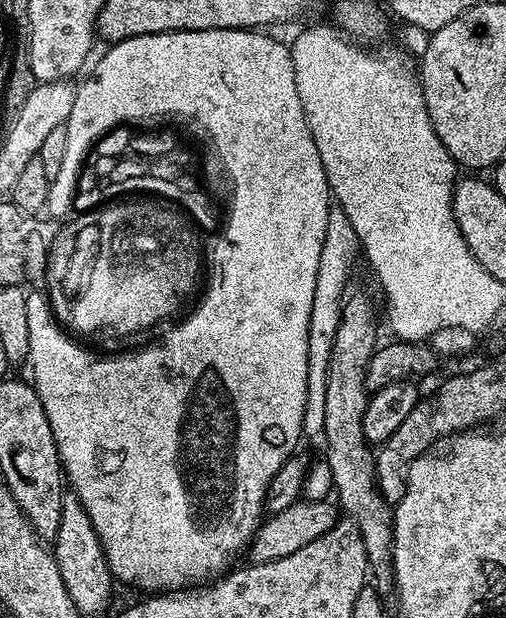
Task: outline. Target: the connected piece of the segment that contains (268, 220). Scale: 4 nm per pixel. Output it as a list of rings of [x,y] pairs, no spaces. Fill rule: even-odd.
[[[214,28],[213,30],[201,30],[200,32],[158,32],[157,34],[149,34],[148,36],[134,36],[128,40],[120,40],[112,43],[111,48],[99,60],[99,65],[95,68],[95,73],[88,78],[82,85],[78,85],[75,93],[75,101],[73,102],[73,110],[69,110],[69,118],[67,119],[67,133],[69,134],[67,148],[65,150],[65,159],[61,165],[61,170],[57,174],[57,178],[51,181],[51,189],[49,190],[49,198],[47,199],[46,211],[52,212],[55,216],[66,217],[67,211],[72,211],[75,203],[75,194],[80,187],[81,181],[79,176],[83,172],[83,162],[87,158],[87,152],[97,142],[97,138],[101,138],[103,128],[111,128],[111,123],[118,123],[119,120],[130,121],[138,125],[160,125],[167,126],[167,123],[172,120],[175,124],[184,124],[189,131],[195,136],[200,136],[203,140],[208,140],[211,143],[213,151],[219,155],[219,160],[223,163],[223,168],[227,171],[227,176],[231,179],[231,209],[228,210],[227,216],[225,212],[225,223],[222,225],[223,236],[227,240],[219,240],[215,244],[215,253],[212,254],[211,260],[209,256],[209,272],[211,268],[211,281],[206,281],[205,288],[208,292],[202,293],[203,301],[199,304],[199,309],[188,318],[184,324],[179,324],[171,333],[168,334],[164,340],[156,339],[154,342],[148,343],[146,346],[124,352],[122,354],[96,354],[94,351],[86,352],[82,348],[82,343],[74,344],[70,340],[68,333],[57,323],[55,317],[52,315],[52,309],[48,301],[48,297],[41,291],[32,291],[27,298],[27,305],[29,306],[29,369],[31,368],[30,379],[33,381],[33,387],[37,395],[41,398],[41,406],[45,410],[45,414],[49,418],[49,426],[53,430],[53,438],[57,446],[57,454],[59,455],[59,463],[62,464],[65,473],[66,483],[69,485],[70,491],[75,493],[75,499],[81,502],[81,506],[85,506],[85,514],[89,514],[89,522],[93,522],[93,530],[97,530],[97,538],[103,547],[103,553],[107,559],[108,566],[111,567],[111,575],[116,581],[119,580],[123,584],[132,584],[135,588],[144,588],[144,593],[147,594],[175,594],[180,590],[191,590],[196,586],[206,585],[208,582],[214,582],[224,575],[236,563],[234,562],[238,556],[250,545],[252,538],[255,537],[255,531],[258,530],[261,521],[265,516],[265,501],[267,498],[267,487],[269,482],[273,482],[273,474],[277,474],[277,470],[281,470],[281,466],[288,458],[296,451],[295,448],[299,444],[299,435],[303,432],[303,415],[307,412],[307,403],[309,397],[307,394],[307,351],[309,350],[309,318],[313,310],[313,290],[317,290],[317,266],[321,262],[321,246],[325,238],[325,230],[329,222],[329,214],[333,207],[333,197],[331,195],[331,187],[325,178],[325,166],[321,166],[321,154],[317,154],[317,142],[313,142],[313,134],[309,130],[309,122],[305,122],[305,110],[301,110],[301,98],[297,98],[297,82],[293,78],[293,62],[291,61],[291,50],[286,43],[282,44],[279,40],[274,40],[271,36],[266,36],[268,33],[263,30],[255,30],[250,34],[246,28]]]

